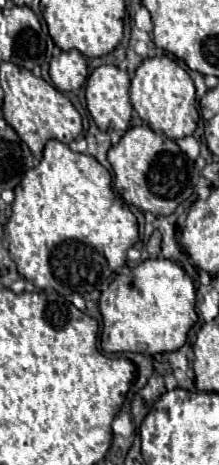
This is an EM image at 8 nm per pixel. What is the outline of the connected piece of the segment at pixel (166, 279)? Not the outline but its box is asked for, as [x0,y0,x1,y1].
[100,259,198,353]

